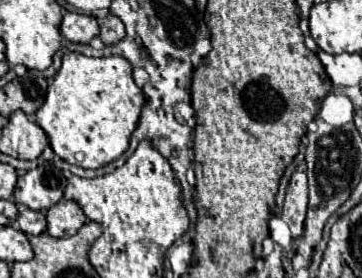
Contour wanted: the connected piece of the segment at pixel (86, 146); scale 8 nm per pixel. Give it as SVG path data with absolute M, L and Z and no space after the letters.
M66 52L34 120L48 134L52 150L62 160L80 168L100 168L128 150L144 102L144 92L136 86L132 66L126 58L92 58L78 52Z

